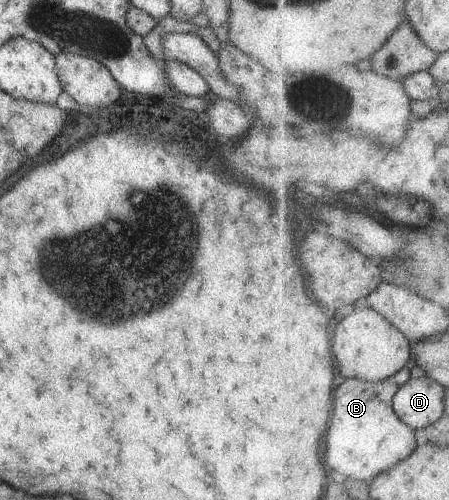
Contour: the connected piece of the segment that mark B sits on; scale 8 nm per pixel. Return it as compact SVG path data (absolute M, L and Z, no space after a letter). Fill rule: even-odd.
M396 377L382 381L347 379L336 395L334 422L328 436L328 466L348 478L371 484L386 470L392 470L418 450L416 429L404 422L395 409L395 397L401 386Z

